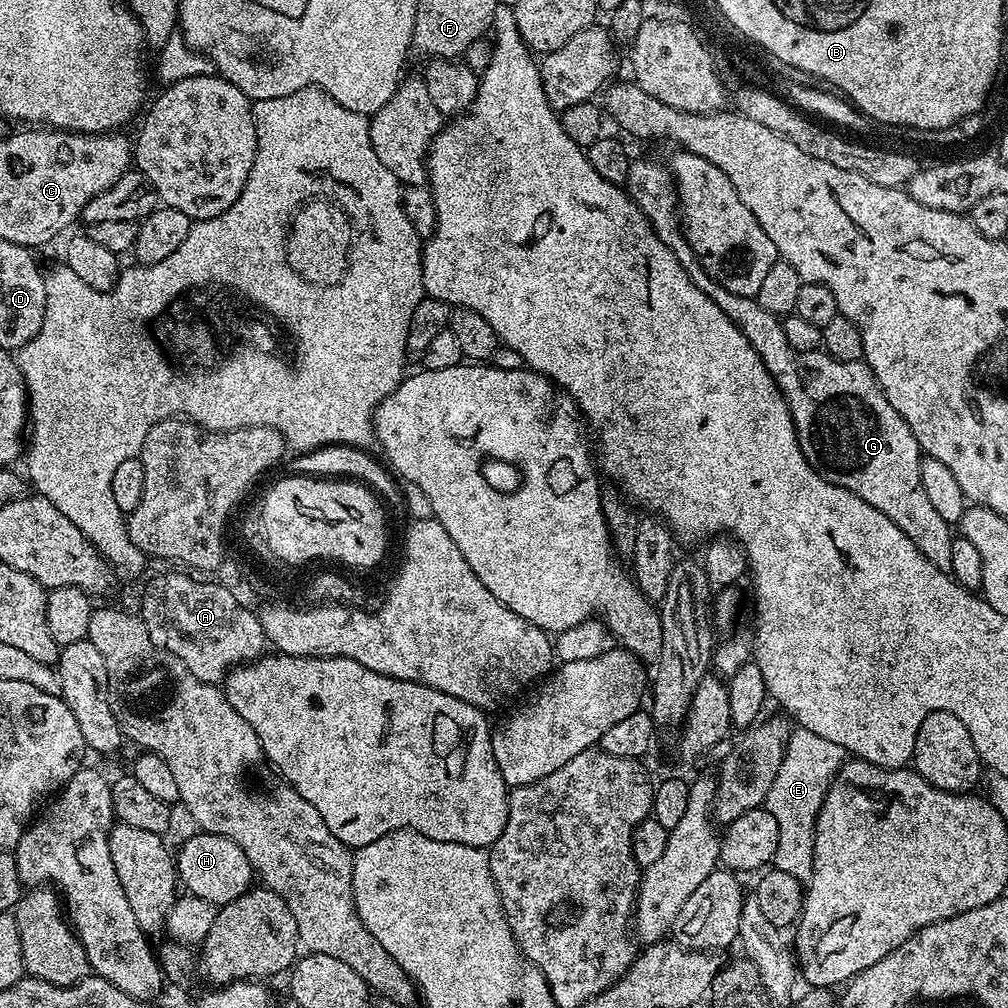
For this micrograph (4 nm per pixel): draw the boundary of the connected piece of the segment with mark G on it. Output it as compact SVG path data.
M721 284L707 285L707 294L746 334L750 346L762 358L786 398L802 454L830 483L842 486L858 498L882 510L934 566L950 573L953 529L937 512L922 490L922 453L918 438L906 426L902 414L890 406L882 386L863 360L842 362L823 350L799 352L786 342L781 317L762 310L751 296L735 296Z

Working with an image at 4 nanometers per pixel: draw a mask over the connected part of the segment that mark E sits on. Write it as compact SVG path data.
M793 727L782 758L782 766L778 766L774 786L770 786L770 794L763 803L763 807L774 814L778 821L778 850L774 850L771 867L782 870L782 874L794 874L801 882L811 880L816 819L828 787L832 785L836 772L844 763L846 753L842 746L821 738L814 734L814 730Z

